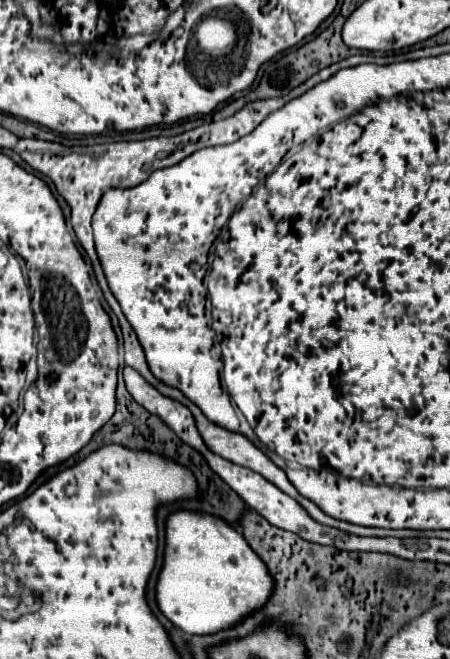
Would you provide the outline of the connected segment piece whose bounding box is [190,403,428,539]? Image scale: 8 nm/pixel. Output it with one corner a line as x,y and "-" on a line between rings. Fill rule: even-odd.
192,403
192,407
190,407
190,411
192,411
192,415
194,415
194,419
196,419
196,427
198,427
198,431
200,431
200,437
204,439
204,443
208,445
208,449
210,451
214,451
216,455
220,455
220,457
224,457
224,459
228,459
228,461
232,461
232,463
236,463
236,465
242,465
242,467
248,467
248,469
252,469
252,471
256,471
256,473
260,473
262,477
266,477
270,483
274,483
278,489
282,489
286,495
290,495
292,499
296,499
304,509
306,509
306,513
314,519
314,521
318,521
318,523
322,523
322,525
328,525
328,527
336,527
336,529
340,529
340,531
346,531
346,533
352,533
352,535
360,535
360,537
400,537
400,539
406,539
406,537
428,537
428,533
424,533
424,531
388,531
388,529
372,529
372,527
356,527
356,525
352,525
352,523
344,523
344,521
338,521
338,519
332,519
330,515
326,515
326,513
322,513
320,511
320,507
318,505
314,505
310,499
306,499
306,497
302,497
296,489
294,489
294,485
288,481
288,477
286,477
286,473
282,471
282,469
278,469
258,447
254,447
252,445
252,441
248,441
244,435
240,435
240,433
232,433
232,431
228,431
228,429
222,429
222,427
218,427
218,425
214,425
214,423
210,423
204,415
202,415
202,411

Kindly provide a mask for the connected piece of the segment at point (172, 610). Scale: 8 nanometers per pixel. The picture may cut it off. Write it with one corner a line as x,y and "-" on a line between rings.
174,511
166,517
164,563
156,581
156,605
162,615
190,635
216,633
262,607
272,593
264,561
228,521
200,511

